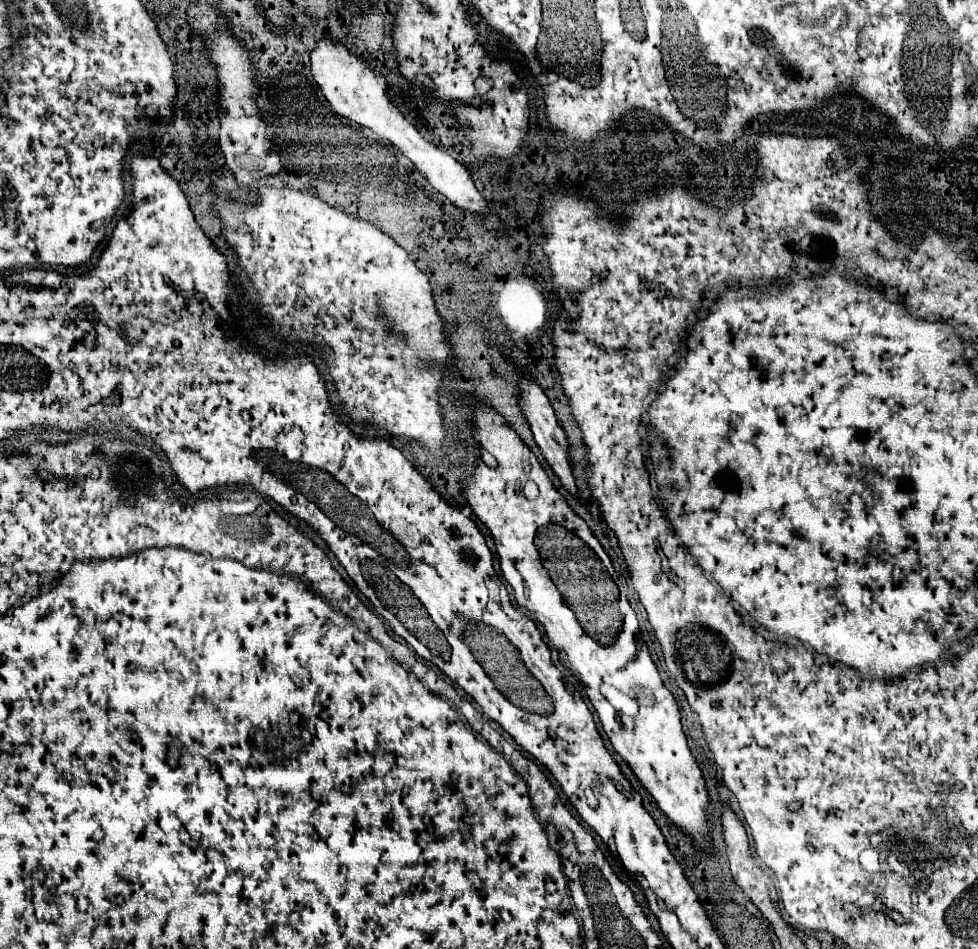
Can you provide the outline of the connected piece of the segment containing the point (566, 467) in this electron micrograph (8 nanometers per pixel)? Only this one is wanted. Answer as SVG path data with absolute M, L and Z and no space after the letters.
M523 379L523 381L519 383L519 389L521 389L521 393L519 393L519 397L521 397L521 407L523 407L523 411L525 411L525 415L527 415L529 423L531 423L533 437L535 437L535 441L537 441L537 445L539 445L543 457L547 459L547 463L549 463L549 467L553 469L553 473L561 479L563 487L565 487L571 495L579 497L579 487L577 487L577 483L575 483L575 473L573 473L573 467L571 467L571 461L569 461L569 441L567 441L567 433L565 433L563 427L559 425L559 421L557 421L557 417L555 417L555 413L553 413L553 407L551 407L551 403L549 403L549 399L547 399L547 395L545 395L535 383L531 383L531 381L527 381L527 379Z

